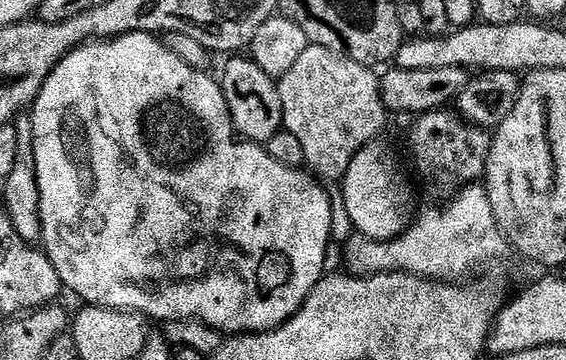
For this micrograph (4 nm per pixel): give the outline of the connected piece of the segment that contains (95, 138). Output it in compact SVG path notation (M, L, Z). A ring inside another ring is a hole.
M126 33L113 39L95 39L79 45L50 72L32 106L34 170L40 191L41 248L56 267L63 286L74 289L86 305L128 309L159 323L203 321L223 335L268 333L301 309L326 269L330 236L336 230L336 205L309 172L276 163L261 144L243 139L230 118L221 84L210 73L201 73L170 50L153 33Z

